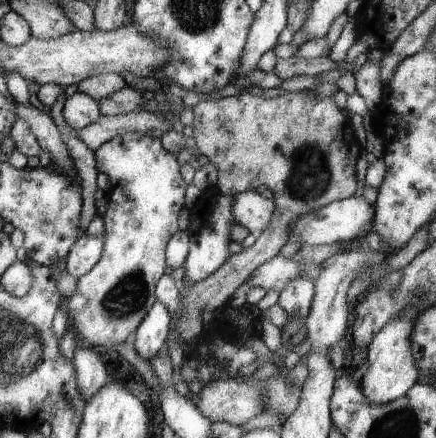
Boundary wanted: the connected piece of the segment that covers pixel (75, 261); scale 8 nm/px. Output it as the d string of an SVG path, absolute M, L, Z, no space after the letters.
M85 232L82 233L79 240L73 246L72 252L65 256L65 271L76 278L84 277L101 260L104 244L104 234L99 237L93 237L88 236Z

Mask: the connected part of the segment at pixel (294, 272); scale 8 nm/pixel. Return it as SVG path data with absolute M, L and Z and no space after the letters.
M278 254L252 272L249 284L252 284L252 287L260 286L266 291L272 288L272 290L280 292L289 284L290 280L298 278L300 275L308 275L309 279L315 281L320 269L321 264L296 262L296 260Z

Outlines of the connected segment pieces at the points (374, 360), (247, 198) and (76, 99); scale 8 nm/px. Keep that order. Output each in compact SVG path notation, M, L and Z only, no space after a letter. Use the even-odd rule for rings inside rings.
M410 306L404 313L393 319L380 333L374 335L367 346L368 369L359 380L361 390L373 405L386 405L404 397L418 382L416 359L411 353L410 335L413 333L414 321L420 311Z
M244 191L233 196L235 222L254 235L262 233L273 220L273 199L261 196L257 191Z
M76 91L72 96L66 96L62 114L75 131L95 123L102 116L100 102L80 91Z

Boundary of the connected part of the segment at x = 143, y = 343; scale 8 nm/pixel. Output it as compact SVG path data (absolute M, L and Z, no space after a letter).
M157 301L134 334L134 346L140 358L151 361L155 357L168 338L171 321L166 305Z

